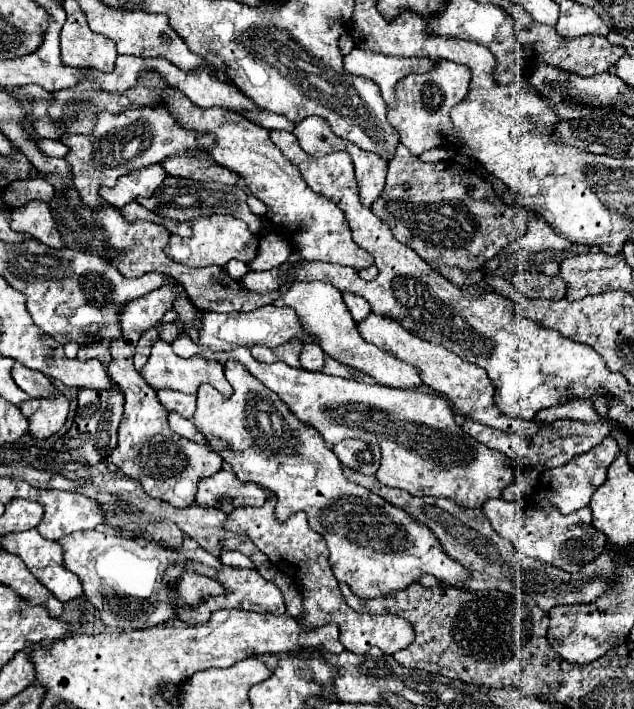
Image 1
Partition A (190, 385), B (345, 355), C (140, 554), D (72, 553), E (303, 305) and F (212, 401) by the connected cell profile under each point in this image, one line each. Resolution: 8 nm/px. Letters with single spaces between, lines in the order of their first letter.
A
B E
C D
F

